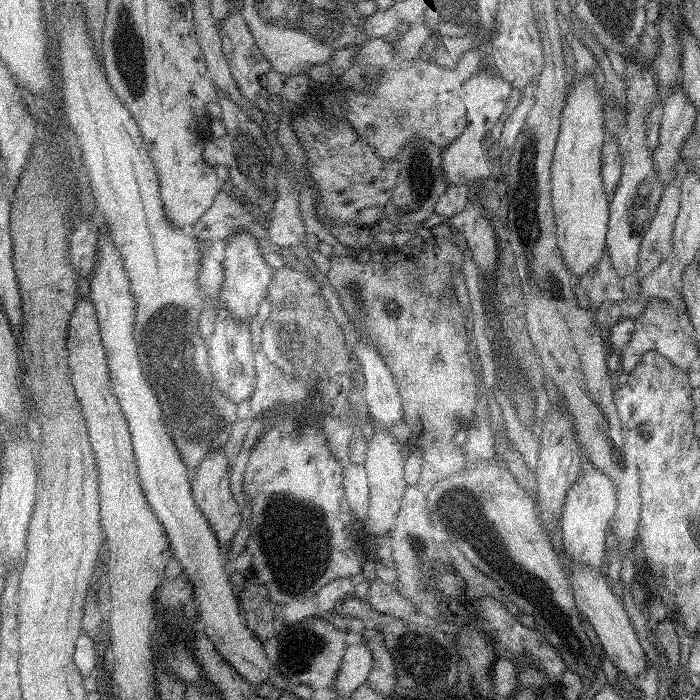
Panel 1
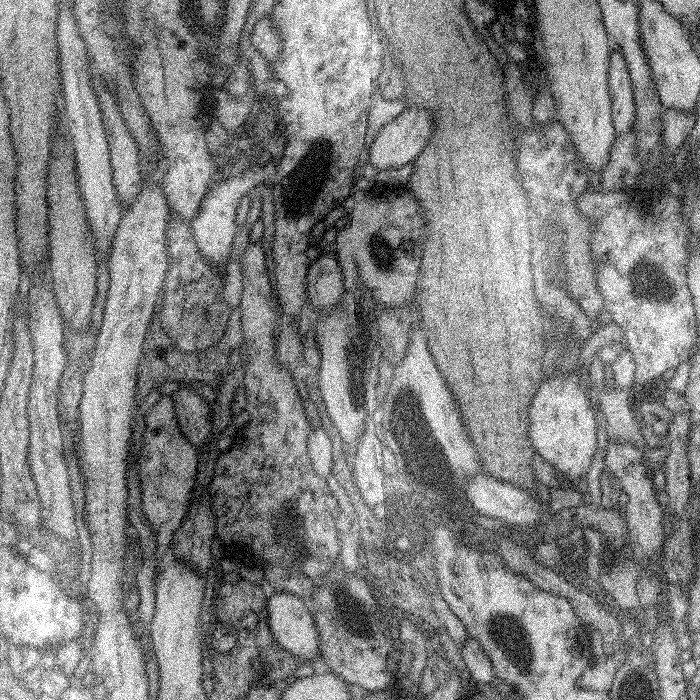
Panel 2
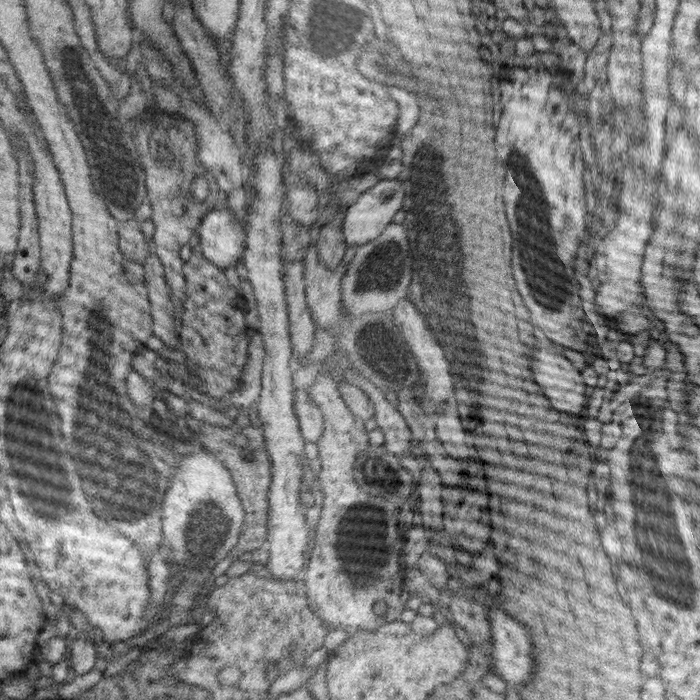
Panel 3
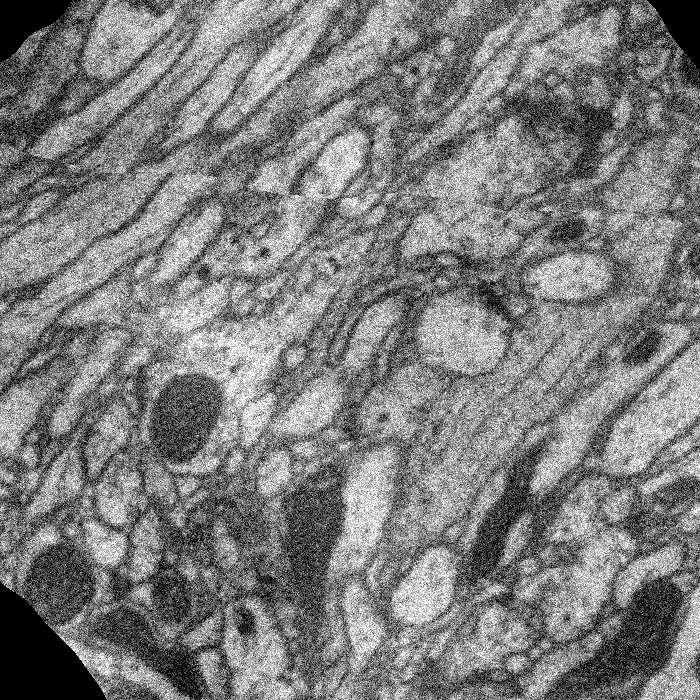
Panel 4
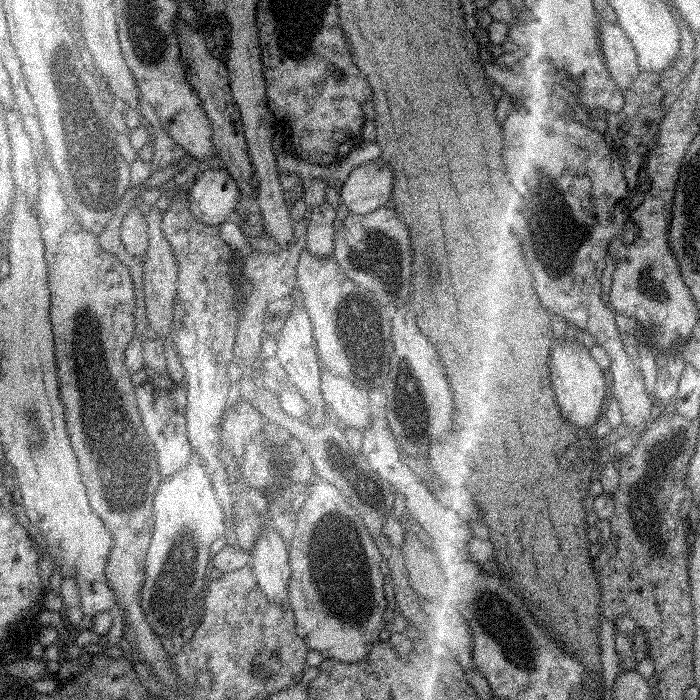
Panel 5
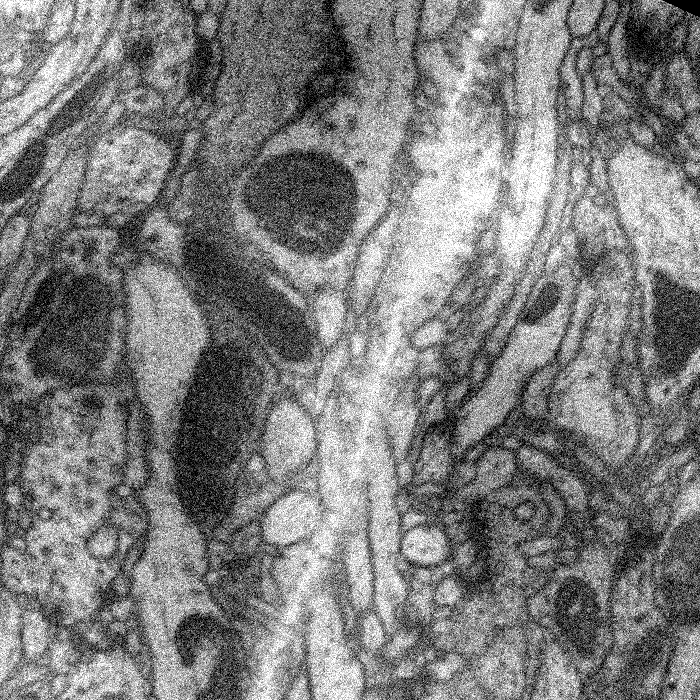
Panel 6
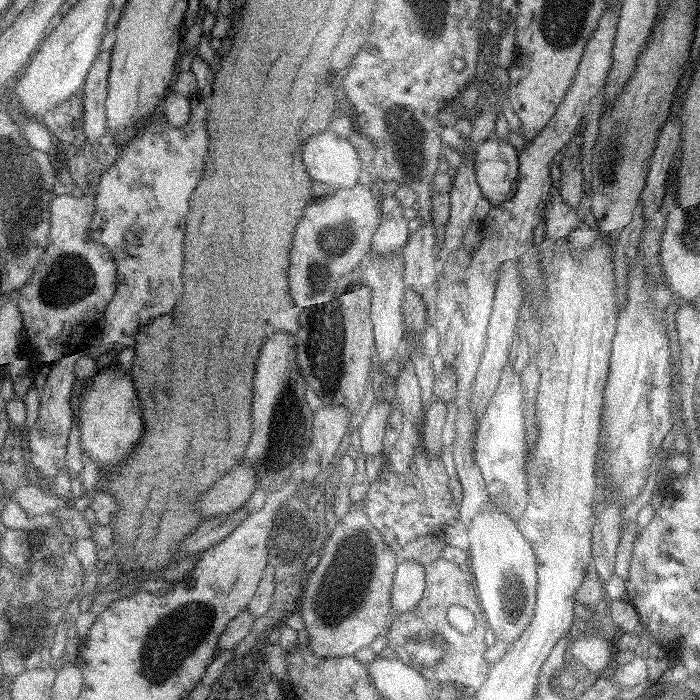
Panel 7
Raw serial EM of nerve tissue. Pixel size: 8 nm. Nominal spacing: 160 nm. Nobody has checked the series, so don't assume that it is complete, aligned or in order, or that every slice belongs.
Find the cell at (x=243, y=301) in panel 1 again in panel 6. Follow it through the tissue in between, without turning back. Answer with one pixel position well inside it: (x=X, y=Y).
(x=427, y=545)

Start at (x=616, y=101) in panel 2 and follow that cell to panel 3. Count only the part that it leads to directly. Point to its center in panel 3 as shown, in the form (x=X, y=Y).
(x=582, y=22)

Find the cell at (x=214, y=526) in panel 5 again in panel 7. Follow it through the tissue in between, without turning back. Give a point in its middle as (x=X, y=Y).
(x=502, y=563)

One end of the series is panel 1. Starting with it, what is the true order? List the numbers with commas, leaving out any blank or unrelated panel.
1, 4, 2, 7, 5, 3, 6

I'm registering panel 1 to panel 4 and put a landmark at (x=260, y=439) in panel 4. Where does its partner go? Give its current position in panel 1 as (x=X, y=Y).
(x=368, y=483)

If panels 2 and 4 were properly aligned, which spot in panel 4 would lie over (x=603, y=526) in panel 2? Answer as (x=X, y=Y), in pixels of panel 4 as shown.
(x=393, y=666)

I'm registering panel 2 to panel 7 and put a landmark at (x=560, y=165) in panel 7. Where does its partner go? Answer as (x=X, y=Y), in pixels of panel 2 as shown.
(x=142, y=196)

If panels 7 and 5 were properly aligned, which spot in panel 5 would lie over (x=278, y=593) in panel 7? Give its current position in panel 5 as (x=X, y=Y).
(x=411, y=601)

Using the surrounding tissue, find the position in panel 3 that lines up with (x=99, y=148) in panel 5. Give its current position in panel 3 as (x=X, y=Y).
(x=119, y=159)

